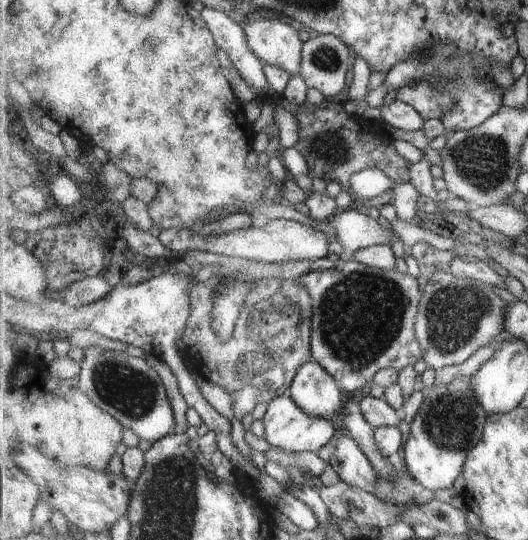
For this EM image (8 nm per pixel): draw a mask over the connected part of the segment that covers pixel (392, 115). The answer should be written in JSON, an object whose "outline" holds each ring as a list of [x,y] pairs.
{"outline":[[[396,97],[383,103],[380,108],[380,118],[383,123],[402,131],[423,130],[424,118],[407,103],[399,101]]]}

